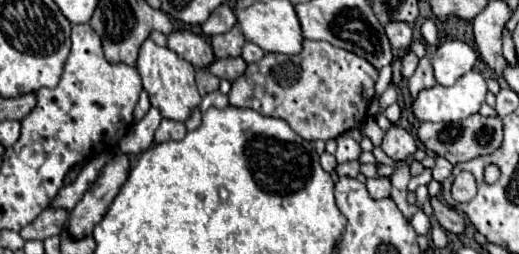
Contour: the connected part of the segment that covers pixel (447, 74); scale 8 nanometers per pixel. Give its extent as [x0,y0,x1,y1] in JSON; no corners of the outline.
[432,40,476,86]

